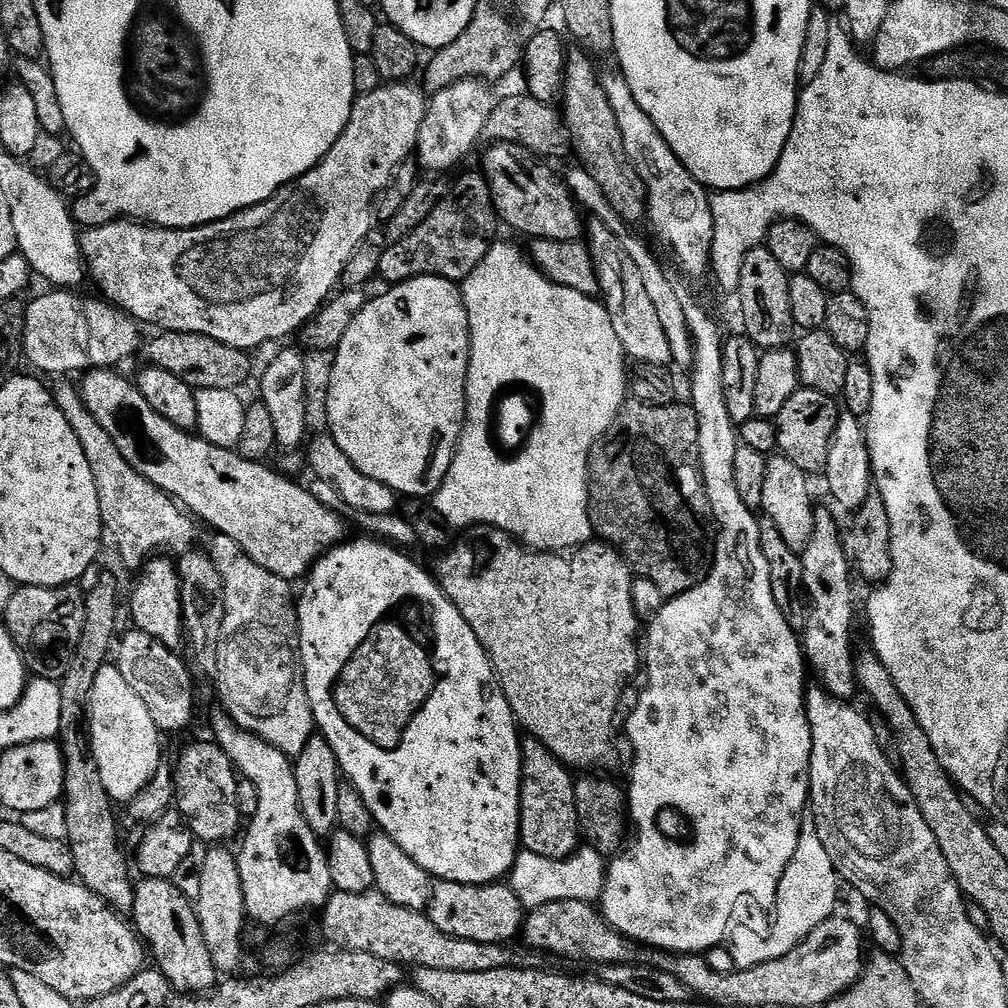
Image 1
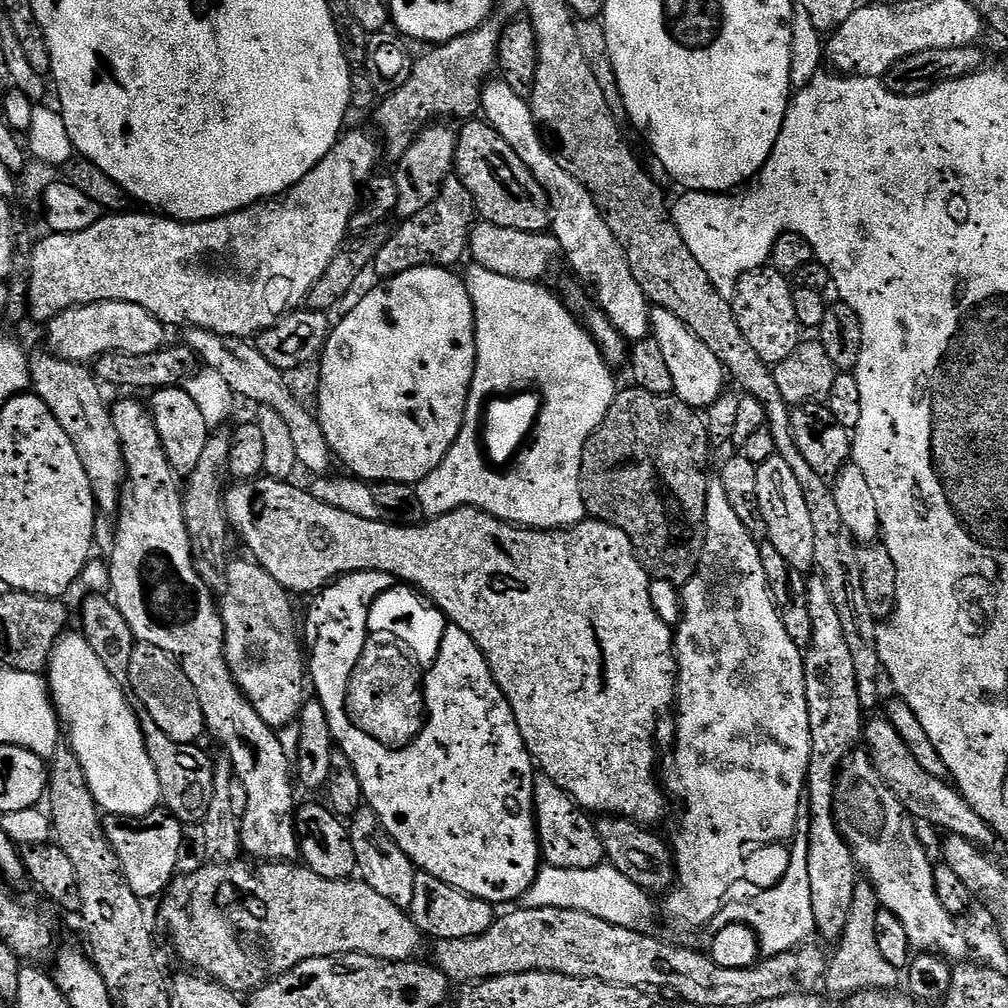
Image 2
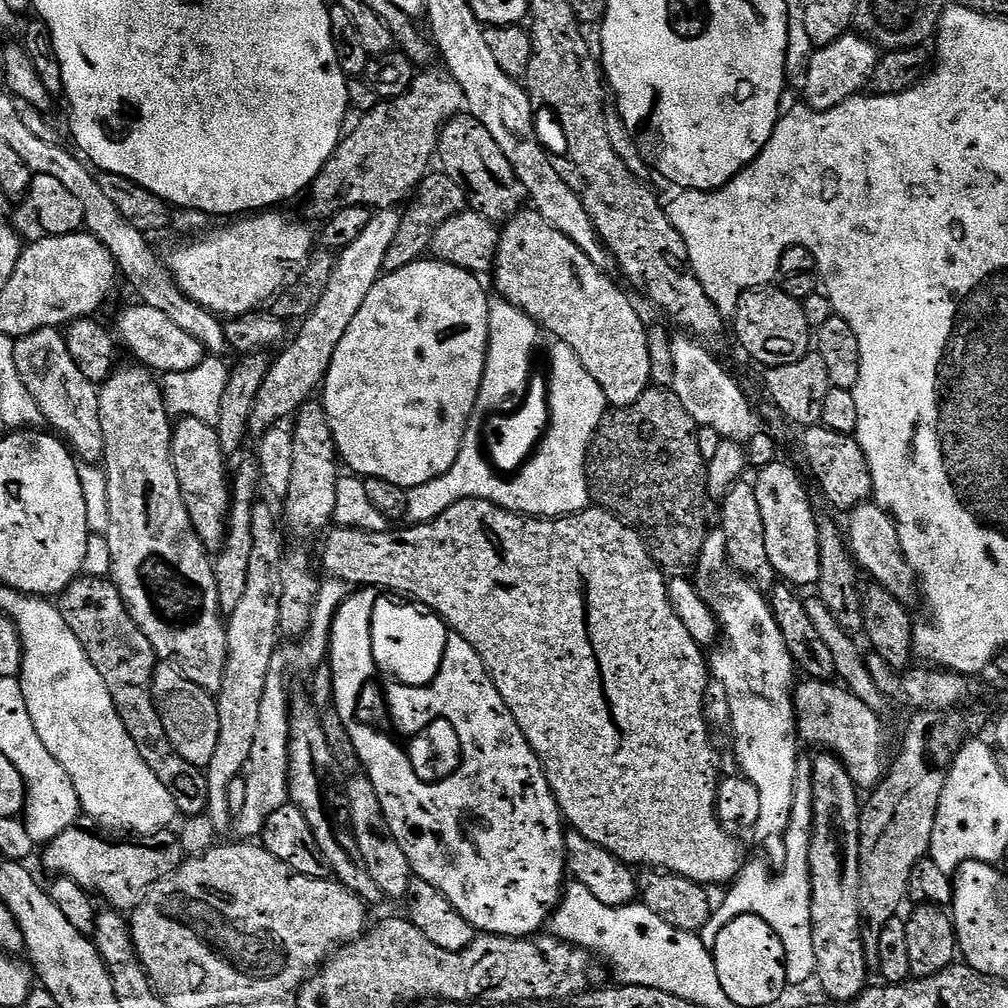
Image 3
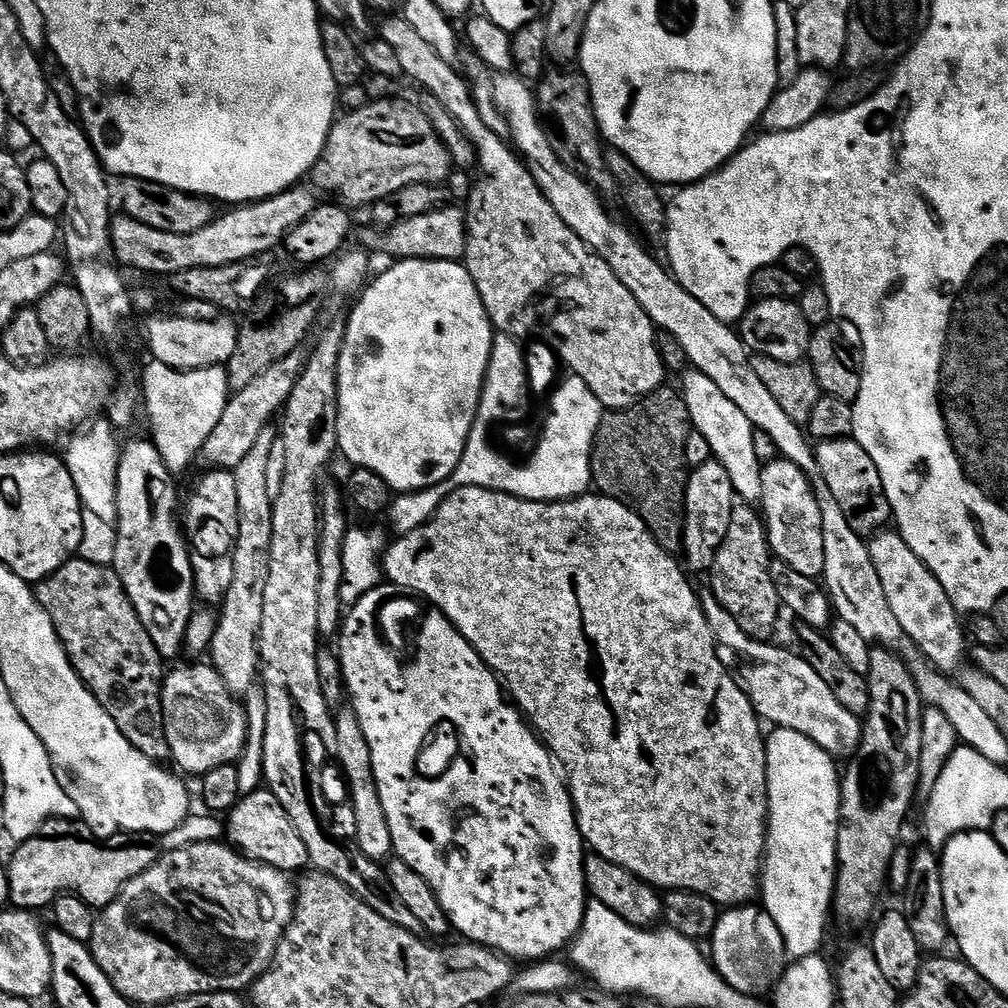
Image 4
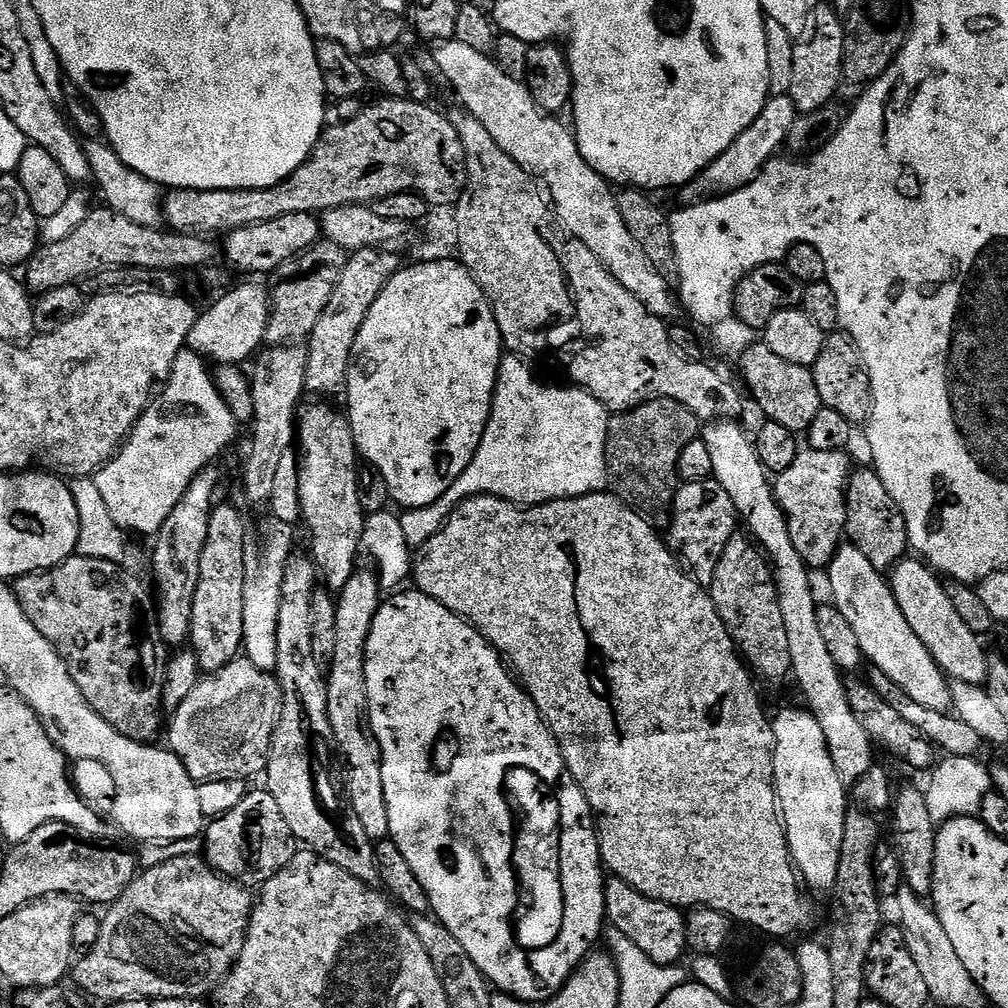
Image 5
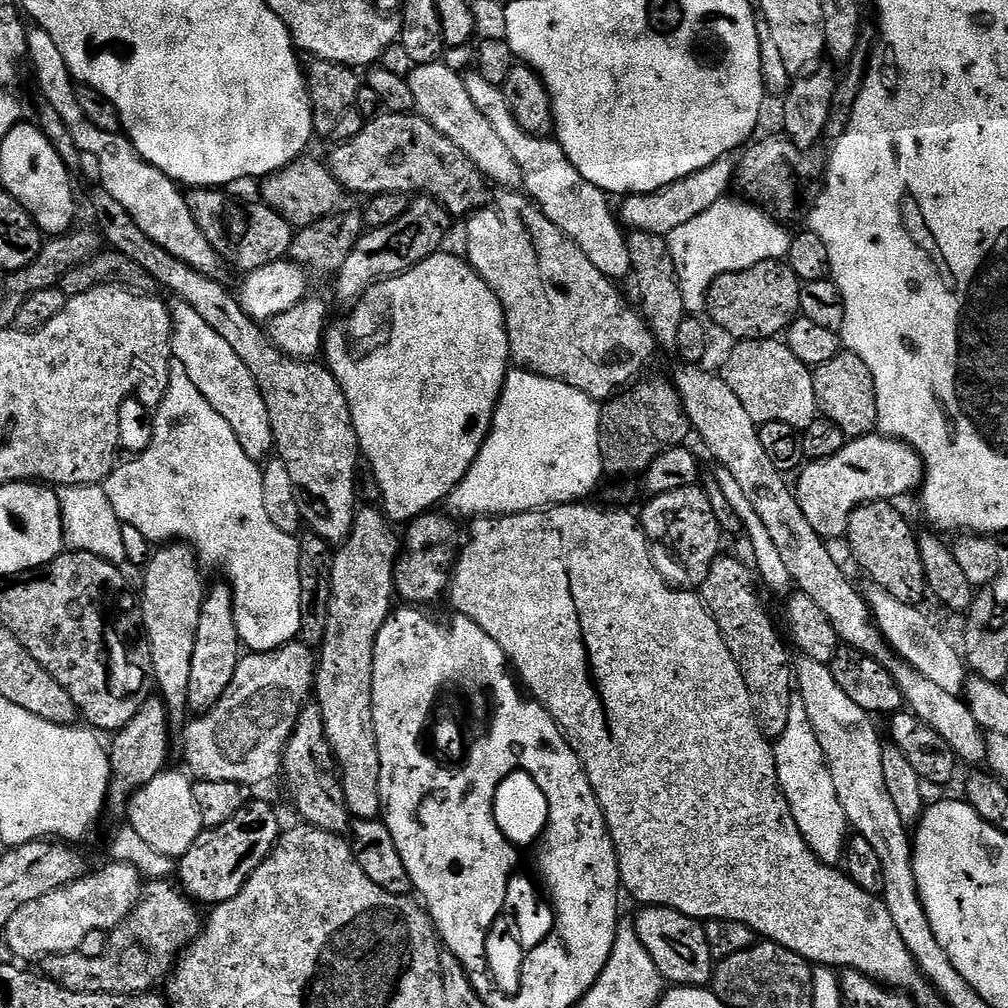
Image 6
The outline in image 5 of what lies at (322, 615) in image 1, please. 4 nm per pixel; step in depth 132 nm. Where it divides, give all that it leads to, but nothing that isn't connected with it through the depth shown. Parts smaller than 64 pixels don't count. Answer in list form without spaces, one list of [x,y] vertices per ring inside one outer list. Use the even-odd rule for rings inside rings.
[[[411,590],[412,592],[397,591],[395,594],[383,601],[380,609],[376,612],[374,622],[370,626],[370,634],[366,642],[366,654],[364,655],[364,673],[366,674],[366,698],[368,699],[368,717],[372,723],[374,734],[378,738],[378,746],[382,754],[382,790],[386,790],[386,814],[390,814],[390,830],[389,837],[398,846],[398,850],[402,850],[402,855],[406,858],[406,866],[410,866],[410,870],[414,870],[418,882],[422,882],[422,890],[426,890],[428,895],[428,906],[431,915],[441,920],[446,926],[446,930],[450,930],[450,934],[454,934],[454,938],[458,938],[458,942],[462,942],[462,947],[466,949],[466,954],[470,954],[474,966],[478,966],[478,970],[488,981],[493,989],[499,990],[501,993],[513,996],[516,1000],[526,1000],[529,1002],[543,1002],[551,1000],[557,992],[563,988],[568,981],[568,977],[576,971],[577,966],[588,959],[590,953],[597,947],[596,939],[601,936],[606,928],[606,917],[604,914],[604,886],[606,883],[606,869],[600,859],[600,843],[596,837],[596,822],[592,814],[592,807],[588,805],[586,794],[574,782],[574,778],[568,772],[566,762],[562,758],[562,750],[558,746],[558,742],[554,738],[554,734],[548,729],[548,723],[540,716],[538,706],[534,706],[534,702],[528,697],[527,692],[514,679],[513,673],[506,667],[505,661],[499,652],[464,619],[463,616],[454,614],[446,606],[442,606],[442,602],[438,602],[433,596],[427,596],[425,592],[419,590]],[[444,728],[449,728],[456,735],[456,757],[452,760],[452,765],[445,772],[439,772],[432,765],[432,756],[428,751],[436,744],[436,739],[443,734]]]

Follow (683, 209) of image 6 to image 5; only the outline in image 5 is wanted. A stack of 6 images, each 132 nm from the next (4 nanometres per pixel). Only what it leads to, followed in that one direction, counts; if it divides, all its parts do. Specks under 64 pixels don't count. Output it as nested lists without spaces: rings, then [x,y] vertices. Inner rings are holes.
[[[769,95],[768,101],[762,106],[762,114],[758,114],[758,118],[754,118],[754,122],[746,126],[746,130],[742,130],[738,138],[734,138],[732,145],[718,159],[710,162],[707,168],[690,183],[683,185],[678,195],[684,199],[684,202],[699,202],[748,183],[760,173],[760,169],[768,160],[779,153],[776,152],[779,148],[785,147],[787,134],[790,132],[790,126],[794,125],[797,115],[794,102],[789,96]]]

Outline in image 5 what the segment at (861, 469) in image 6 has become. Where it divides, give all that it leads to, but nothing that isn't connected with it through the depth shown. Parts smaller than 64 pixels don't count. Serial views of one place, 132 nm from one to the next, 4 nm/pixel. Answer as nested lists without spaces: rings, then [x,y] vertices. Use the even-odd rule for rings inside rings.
[[[805,447],[798,452],[794,462],[779,472],[774,480],[776,501],[784,511],[794,550],[798,550],[802,562],[812,570],[827,569],[846,532],[844,494],[850,475],[848,455],[847,451],[827,452]]]

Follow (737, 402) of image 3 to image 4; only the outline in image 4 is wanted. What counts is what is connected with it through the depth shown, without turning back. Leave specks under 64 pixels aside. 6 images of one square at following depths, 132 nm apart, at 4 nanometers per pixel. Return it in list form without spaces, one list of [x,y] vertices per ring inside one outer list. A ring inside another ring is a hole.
[[[695,370],[683,373],[684,388],[682,395],[686,402],[686,410],[690,410],[690,418],[695,432],[702,434],[706,442],[710,442],[710,450],[719,464],[726,466],[726,474],[730,474],[730,482],[734,482],[734,490],[741,501],[753,506],[763,501],[762,496],[762,474],[764,469],[754,454],[754,434],[756,429],[752,427],[750,418],[718,390],[715,382],[710,382],[706,374]]]

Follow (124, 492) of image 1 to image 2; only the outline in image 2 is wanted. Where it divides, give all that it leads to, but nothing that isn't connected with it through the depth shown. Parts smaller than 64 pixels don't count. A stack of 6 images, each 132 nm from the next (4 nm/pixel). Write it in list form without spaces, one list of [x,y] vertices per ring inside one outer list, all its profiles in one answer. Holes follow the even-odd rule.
[[[51,350],[43,351],[37,356],[33,355],[28,362],[32,379],[31,391],[38,398],[42,398],[42,402],[46,402],[46,406],[50,406],[50,414],[54,414],[54,418],[58,418],[58,426],[62,426],[62,430],[66,430],[66,438],[70,438],[70,442],[74,442],[74,450],[78,450],[78,458],[82,458],[82,470],[86,470],[86,478],[90,478],[90,490],[96,499],[97,509],[104,514],[115,513],[122,504],[122,489],[126,477],[122,446],[118,438],[118,430],[114,430],[109,401],[104,401],[104,396],[100,393],[101,385],[85,365],[72,364],[70,361],[62,359],[61,356],[56,356]]]

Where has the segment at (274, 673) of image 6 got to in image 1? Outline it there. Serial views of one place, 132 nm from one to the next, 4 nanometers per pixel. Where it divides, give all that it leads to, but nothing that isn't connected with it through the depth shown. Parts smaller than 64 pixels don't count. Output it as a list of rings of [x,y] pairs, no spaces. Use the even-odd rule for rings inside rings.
[[[139,630],[131,631],[119,637],[114,664],[120,668],[130,690],[134,690],[134,694],[138,694],[142,702],[146,702],[150,717],[154,718],[160,732],[180,732],[191,722],[192,715],[196,712],[196,696],[192,693],[193,673],[183,659],[180,661],[176,657],[177,653],[173,649],[150,638],[150,634]]]

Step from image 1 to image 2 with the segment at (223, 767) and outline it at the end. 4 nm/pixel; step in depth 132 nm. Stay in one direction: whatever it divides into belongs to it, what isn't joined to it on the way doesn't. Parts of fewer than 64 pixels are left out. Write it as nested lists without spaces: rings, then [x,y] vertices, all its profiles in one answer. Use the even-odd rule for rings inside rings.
[[[141,711],[139,717],[146,750],[150,754],[150,762],[154,762],[154,774],[158,774],[158,786],[163,807],[172,815],[177,816],[180,823],[185,826],[203,825],[206,814],[210,810],[211,799],[214,798],[216,765],[213,757],[208,757],[200,749],[199,743],[174,742],[174,738],[162,734],[158,722],[154,722],[154,718],[150,718],[148,712]]]

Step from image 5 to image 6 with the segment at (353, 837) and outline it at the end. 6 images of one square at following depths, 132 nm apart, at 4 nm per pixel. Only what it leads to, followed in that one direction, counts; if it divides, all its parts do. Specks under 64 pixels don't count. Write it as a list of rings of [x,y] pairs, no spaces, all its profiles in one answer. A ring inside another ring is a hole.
[[[300,728],[300,736],[294,732],[292,734],[296,738],[296,744],[288,744],[284,748],[282,780],[288,783],[292,804],[296,807],[297,814],[300,815],[297,817],[303,823],[312,824],[327,832],[347,833],[354,817],[346,806],[344,787],[340,785],[339,779],[333,773],[324,772],[324,768],[320,768],[320,764],[316,764],[316,760],[312,760],[312,756],[320,756],[320,752],[316,752],[316,748],[320,748],[320,744],[316,744],[316,740],[312,740],[312,736],[316,736],[316,732],[312,732],[312,728]]]

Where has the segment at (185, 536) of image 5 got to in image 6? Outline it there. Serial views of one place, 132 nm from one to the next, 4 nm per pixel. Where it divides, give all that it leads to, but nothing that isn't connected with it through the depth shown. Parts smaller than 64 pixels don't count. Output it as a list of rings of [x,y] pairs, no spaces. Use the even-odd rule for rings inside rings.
[[[168,542],[148,560],[148,569],[144,572],[144,593],[139,593],[140,613],[144,616],[144,633],[148,636],[148,645],[152,655],[152,678],[155,691],[168,708],[168,722],[173,729],[183,729],[190,716],[188,707],[188,687],[190,686],[190,662],[194,658],[194,642],[198,638],[198,618],[202,614],[202,602],[206,583],[200,577],[201,565],[196,553],[183,542]]]

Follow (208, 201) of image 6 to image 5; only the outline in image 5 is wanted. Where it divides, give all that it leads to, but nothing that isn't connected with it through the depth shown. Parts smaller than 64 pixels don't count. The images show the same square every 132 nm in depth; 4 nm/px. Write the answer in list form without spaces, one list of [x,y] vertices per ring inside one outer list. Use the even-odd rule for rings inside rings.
[[[295,212],[270,222],[262,222],[245,228],[235,228],[223,237],[222,256],[228,259],[229,269],[237,268],[240,272],[265,272],[271,274],[282,262],[300,255],[321,239],[320,221],[313,213]]]

